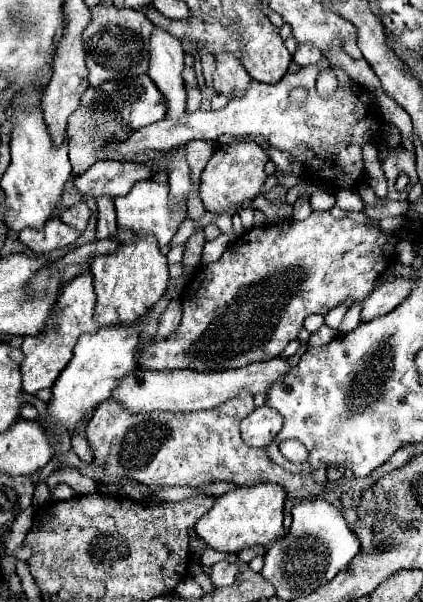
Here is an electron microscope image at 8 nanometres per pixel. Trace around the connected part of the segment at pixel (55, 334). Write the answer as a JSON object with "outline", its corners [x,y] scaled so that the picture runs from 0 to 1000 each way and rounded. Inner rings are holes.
{"outline":[[[194,455],[165,465],[151,482],[142,485],[132,498],[128,532],[113,535],[113,542],[85,555],[61,558],[52,568],[57,601],[52,601],[52,645],[66,654],[85,654],[99,645],[123,645],[142,618],[156,611],[156,605],[170,595],[170,581],[194,555],[222,555],[232,548],[232,538],[222,535],[222,508],[227,508],[227,488],[217,478],[217,455]]]}

